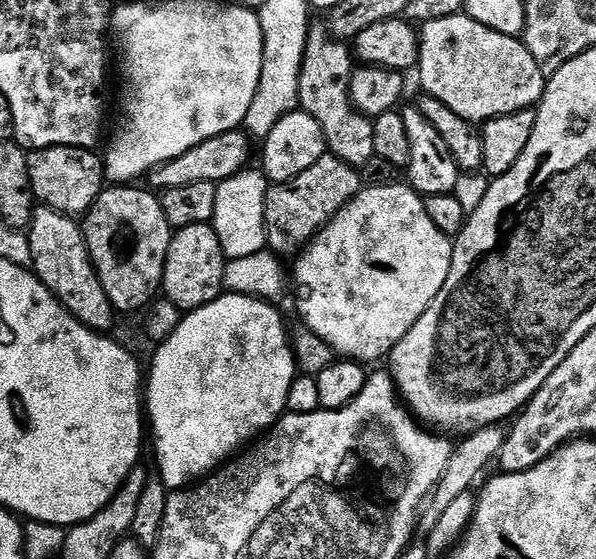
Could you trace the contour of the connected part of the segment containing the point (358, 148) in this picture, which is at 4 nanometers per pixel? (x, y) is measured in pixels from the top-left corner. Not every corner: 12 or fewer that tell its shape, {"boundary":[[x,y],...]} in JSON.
{"boundary":[[308,31],[300,106],[325,147],[357,168],[374,157],[373,119],[348,101],[354,54]]}

